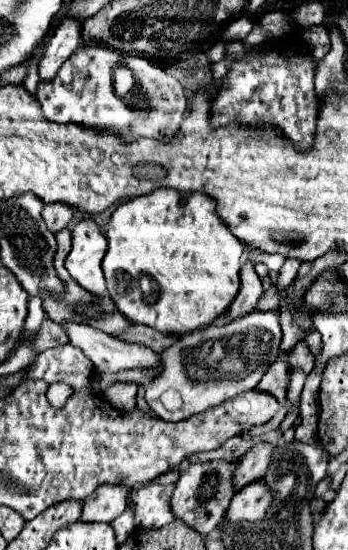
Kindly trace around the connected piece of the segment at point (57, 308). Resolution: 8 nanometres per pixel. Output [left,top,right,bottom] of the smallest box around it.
[41,281,133,337]

